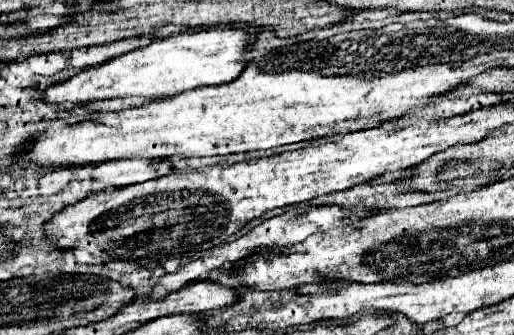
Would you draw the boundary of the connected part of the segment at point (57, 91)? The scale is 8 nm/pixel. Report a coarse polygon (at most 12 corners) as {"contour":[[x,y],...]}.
{"contour":[[249,29],[155,37],[49,85],[43,103],[229,83]]}

